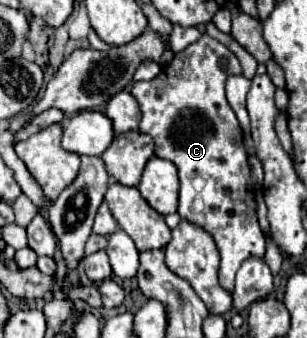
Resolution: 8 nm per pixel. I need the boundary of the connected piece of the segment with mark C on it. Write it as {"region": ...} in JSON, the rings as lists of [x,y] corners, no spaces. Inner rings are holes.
{"region":[[[203,33],[187,49],[175,53],[173,61],[159,77],[133,83],[131,93],[139,101],[143,113],[139,131],[153,137],[157,157],[177,165],[181,181],[179,215],[213,235],[221,255],[219,283],[227,291],[233,291],[239,265],[247,257],[265,255],[265,235],[257,223],[253,179],[243,147],[243,131],[225,97],[227,73],[241,75],[237,55]],[[219,57],[229,59],[227,71],[217,65]]]}

